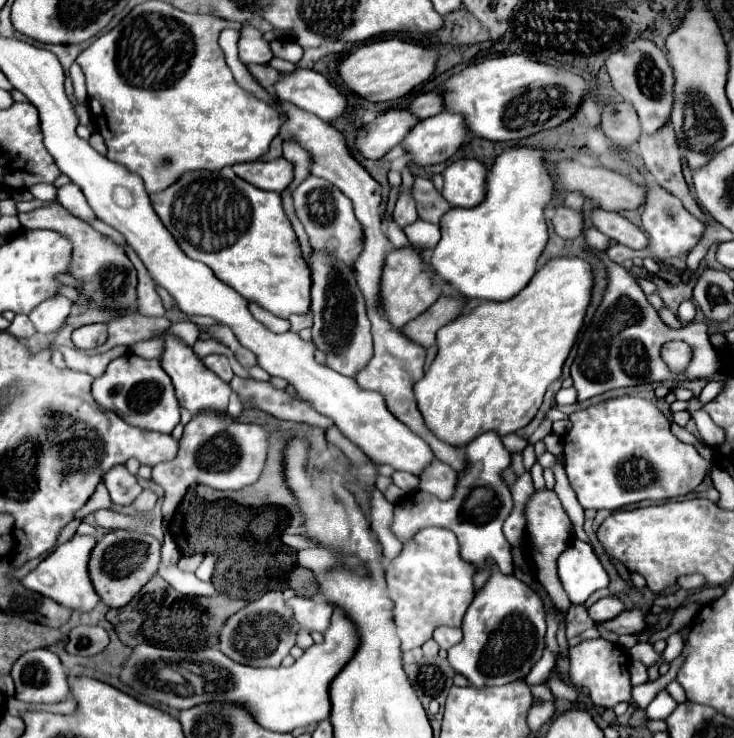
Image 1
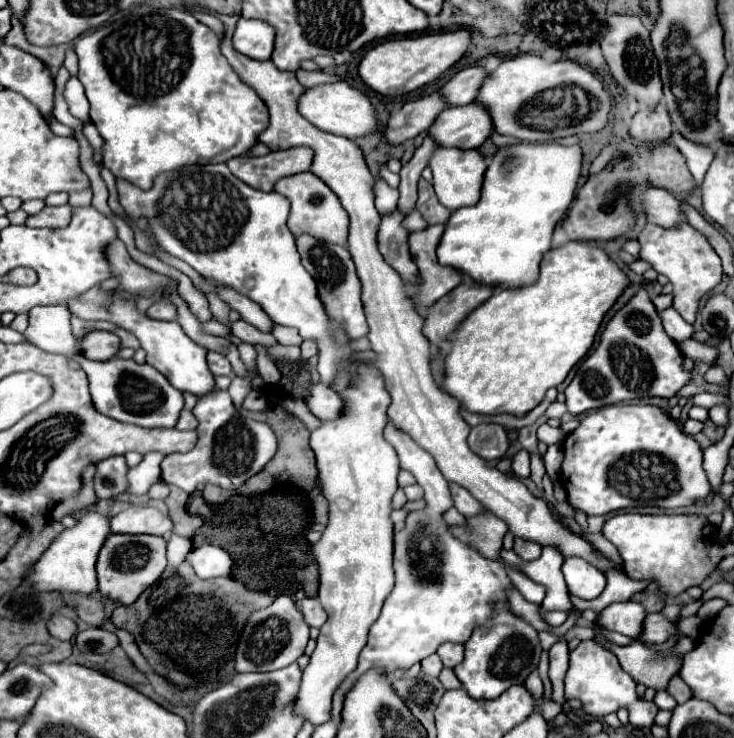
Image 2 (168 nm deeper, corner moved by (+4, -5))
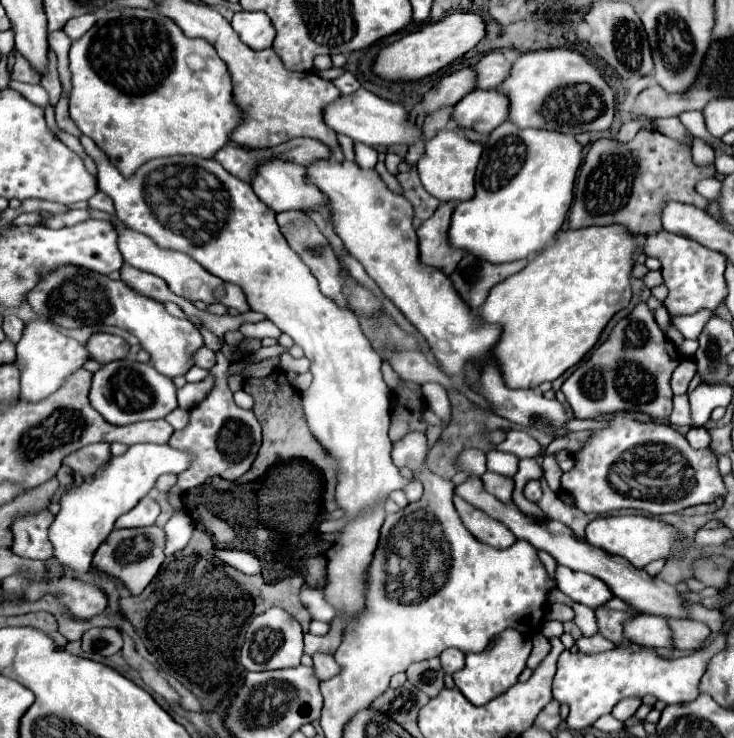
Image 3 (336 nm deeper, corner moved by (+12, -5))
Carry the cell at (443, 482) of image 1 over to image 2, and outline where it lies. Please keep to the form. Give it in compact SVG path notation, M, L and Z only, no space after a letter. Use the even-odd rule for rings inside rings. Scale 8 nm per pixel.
M450 484L452 488L452 500L454 500L454 506L460 514L464 514L466 518L472 518L472 516L478 516L484 512L484 506L466 492L466 488L460 488L458 484Z

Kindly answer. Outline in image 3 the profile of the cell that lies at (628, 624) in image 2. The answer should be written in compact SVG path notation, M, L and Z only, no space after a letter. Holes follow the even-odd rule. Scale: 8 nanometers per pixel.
M634 614L624 620L624 636L640 646L648 648L670 648L670 628L662 616Z

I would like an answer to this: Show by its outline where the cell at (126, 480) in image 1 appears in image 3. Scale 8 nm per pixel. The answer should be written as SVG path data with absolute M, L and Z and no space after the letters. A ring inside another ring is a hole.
M100 442L100 444L90 444L84 446L80 450L76 450L74 454L64 458L64 464L70 466L74 470L74 474L82 476L82 480L90 480L92 476L96 476L102 466L112 458L110 454L110 444Z

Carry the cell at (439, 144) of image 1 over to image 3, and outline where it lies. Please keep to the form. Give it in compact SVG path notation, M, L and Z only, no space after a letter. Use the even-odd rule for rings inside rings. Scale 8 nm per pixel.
M472 90L454 108L452 122L458 130L470 128L480 134L490 134L508 118L508 100L496 90Z

